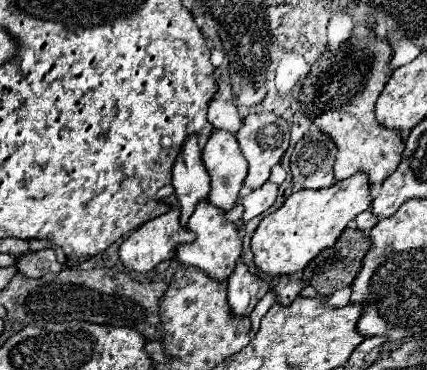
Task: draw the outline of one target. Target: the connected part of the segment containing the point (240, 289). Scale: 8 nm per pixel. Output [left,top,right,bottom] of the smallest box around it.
[229,262,271,316]

